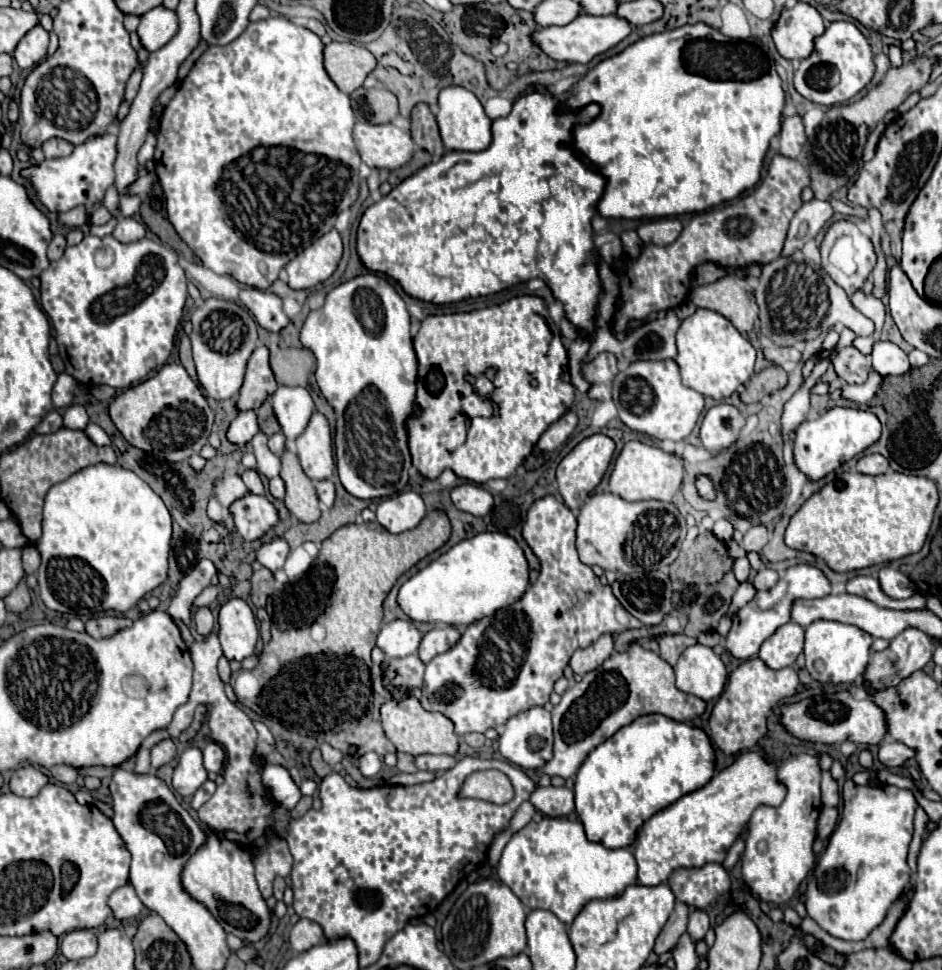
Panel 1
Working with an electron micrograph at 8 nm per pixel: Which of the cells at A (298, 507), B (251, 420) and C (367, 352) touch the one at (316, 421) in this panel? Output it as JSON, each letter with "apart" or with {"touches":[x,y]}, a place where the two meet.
{"A":{"touches":[301,467]},"B":"apart","C":{"touches":[334,455]}}

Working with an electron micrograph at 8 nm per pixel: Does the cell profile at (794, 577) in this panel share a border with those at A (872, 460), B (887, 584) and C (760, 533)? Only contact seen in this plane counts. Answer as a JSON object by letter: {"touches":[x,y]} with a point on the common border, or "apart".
{"A":"apart","B":"apart","C":"apart"}

